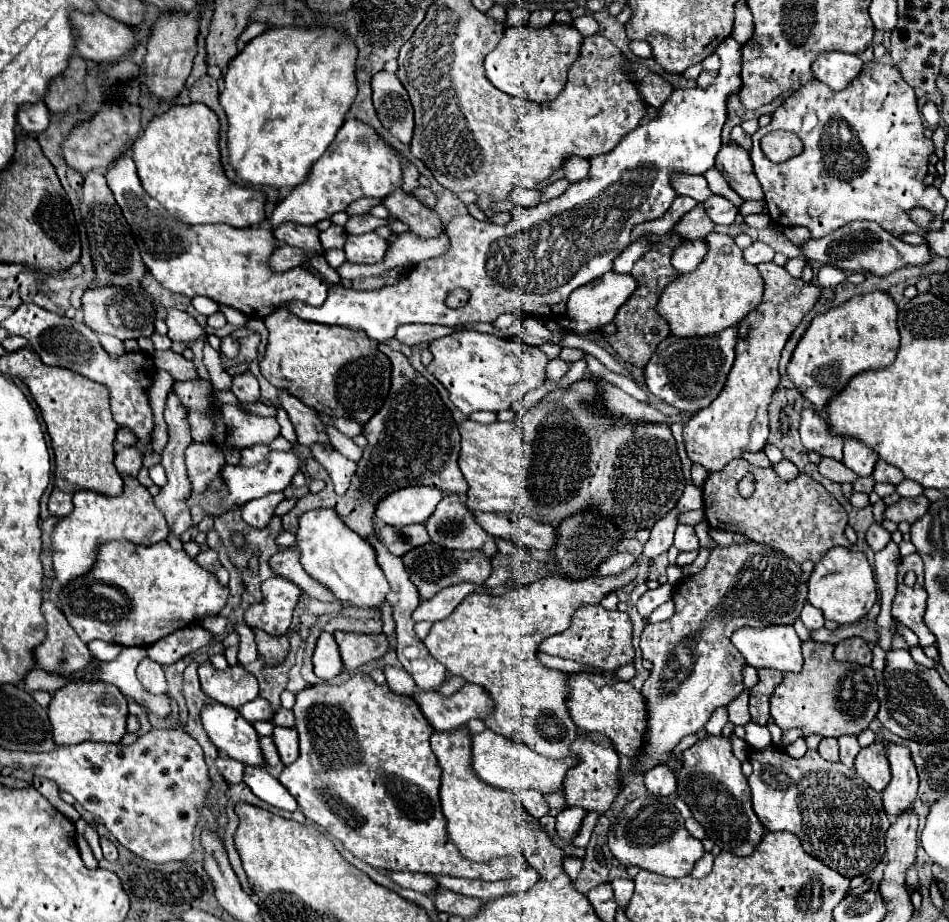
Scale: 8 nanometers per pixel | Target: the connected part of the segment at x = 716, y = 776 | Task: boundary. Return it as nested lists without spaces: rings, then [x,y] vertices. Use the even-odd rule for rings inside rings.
[[[723,735],[701,739],[683,753],[681,771],[677,771],[677,795],[689,805],[693,817],[705,827],[707,837],[737,857],[753,855],[765,827],[759,823],[751,807],[751,791],[747,777],[741,773],[741,763],[731,751],[731,741]]]

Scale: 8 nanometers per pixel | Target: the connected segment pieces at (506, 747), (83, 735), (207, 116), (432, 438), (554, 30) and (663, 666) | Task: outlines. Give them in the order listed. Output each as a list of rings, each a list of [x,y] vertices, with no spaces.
[[[491,729],[473,735],[473,767],[475,773],[489,785],[505,789],[505,791],[525,791],[525,789],[537,789],[541,793],[561,793],[563,791],[563,779],[567,771],[579,761],[577,755],[565,757],[565,759],[549,759],[533,749],[521,745],[519,741],[509,741],[507,737],[501,737],[493,733]]]
[[[69,681],[61,687],[49,703],[49,721],[53,725],[53,739],[57,745],[73,745],[83,741],[119,743],[127,733],[127,699],[115,685],[101,685],[101,681]]]
[[[203,103],[189,105],[173,105],[169,111],[155,115],[147,129],[135,139],[135,147],[131,149],[131,159],[137,165],[139,179],[143,189],[157,199],[175,219],[189,225],[207,225],[207,223],[227,223],[233,227],[257,227],[265,219],[265,193],[259,189],[243,187],[227,179],[225,169],[221,165],[219,153],[219,119],[215,111],[211,111]]]
[[[383,343],[379,345],[379,349],[391,359],[393,389],[389,391],[383,407],[365,423],[363,433],[369,445],[363,451],[363,459],[359,461],[359,469],[351,479],[349,489],[341,497],[335,495],[331,477],[323,469],[323,465],[319,465],[315,459],[307,459],[305,467],[309,477],[325,481],[325,489],[321,493],[309,493],[307,497],[299,499],[297,505],[287,515],[283,515],[285,531],[297,533],[297,519],[305,511],[329,507],[339,513],[339,517],[345,521],[347,527],[351,527],[355,533],[367,539],[369,535],[375,533],[373,515],[377,501],[387,497],[393,489],[401,489],[407,485],[429,485],[445,493],[455,493],[455,495],[467,493],[467,481],[457,465],[459,429],[451,417],[451,411],[443,407],[437,389],[429,385],[429,381],[411,367],[409,359],[403,353],[393,351]]]
[[[557,23],[547,27],[507,27],[499,45],[485,59],[485,75],[503,93],[537,103],[553,101],[565,87],[567,71],[579,55],[581,39],[575,27]]]
[[[755,541],[733,543],[729,547],[715,547],[709,555],[707,565],[691,577],[681,579],[673,591],[675,613],[671,619],[647,625],[641,633],[641,651],[645,659],[653,661],[653,669],[641,693],[649,709],[649,729],[641,759],[635,771],[649,771],[661,761],[667,761],[671,749],[691,733],[705,727],[711,713],[717,707],[729,705],[743,689],[743,669],[747,667],[741,653],[731,643],[731,635],[741,627],[769,627],[769,625],[793,625],[799,619],[803,605],[807,603],[807,579],[803,577],[801,565]]]

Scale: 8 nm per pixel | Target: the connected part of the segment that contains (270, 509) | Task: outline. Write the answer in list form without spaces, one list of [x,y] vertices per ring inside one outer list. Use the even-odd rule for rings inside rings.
[[[271,493],[253,501],[247,501],[245,505],[241,505],[241,517],[243,521],[247,521],[251,527],[263,529],[269,525],[271,517],[275,515],[275,507],[285,499],[283,493]]]

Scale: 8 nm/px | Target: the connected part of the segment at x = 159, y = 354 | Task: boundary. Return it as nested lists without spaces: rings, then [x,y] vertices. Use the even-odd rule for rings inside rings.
[[[172,350],[155,351],[153,354],[155,367],[167,371],[175,381],[193,381],[199,379],[193,361],[185,359]]]

